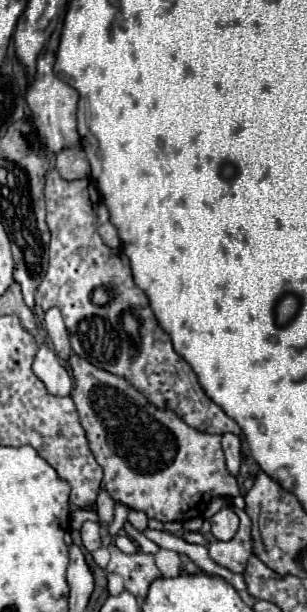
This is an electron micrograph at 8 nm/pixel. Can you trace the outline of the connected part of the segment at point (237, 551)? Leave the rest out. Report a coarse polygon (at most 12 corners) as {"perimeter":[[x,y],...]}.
{"perimeter":[[244,510],[240,528],[230,542],[214,540],[210,558],[232,572],[242,574],[252,554],[250,518]]}

